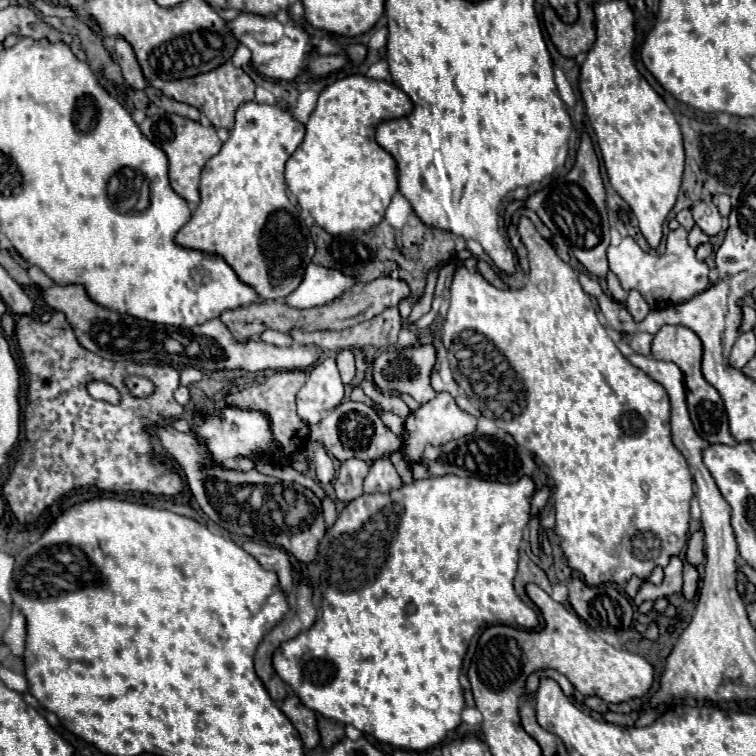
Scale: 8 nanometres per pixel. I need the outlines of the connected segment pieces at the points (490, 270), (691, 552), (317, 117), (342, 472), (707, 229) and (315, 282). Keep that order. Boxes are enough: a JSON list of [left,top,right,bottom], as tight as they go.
[[478,261,508,289],[686,531,706,565],[286,75,412,231],[334,459,370,503],[692,201,722,235],[286,263,356,309]]

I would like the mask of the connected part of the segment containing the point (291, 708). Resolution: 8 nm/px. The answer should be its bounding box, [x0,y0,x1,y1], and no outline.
[282,695,320,749]

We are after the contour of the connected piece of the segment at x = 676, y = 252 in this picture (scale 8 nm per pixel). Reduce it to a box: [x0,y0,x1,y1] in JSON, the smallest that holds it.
[608,227,710,309]

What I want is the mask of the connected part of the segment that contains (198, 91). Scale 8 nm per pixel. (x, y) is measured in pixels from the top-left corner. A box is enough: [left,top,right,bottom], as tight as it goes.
[162,61,254,129]

